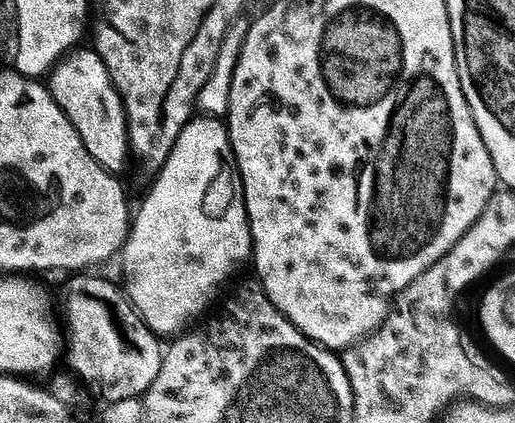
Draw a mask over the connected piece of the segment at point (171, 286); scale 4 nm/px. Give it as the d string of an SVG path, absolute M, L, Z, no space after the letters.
M209 116L195 117L180 133L175 147L172 148L171 155L168 156L167 162L164 164L162 170L156 174L153 181L155 181L154 187L147 192L146 199L143 200L142 207L138 210L138 215L135 218L133 215L132 225L129 227L126 236L126 244L123 246L120 255L120 263L122 262L123 268L126 269L127 287L125 286L125 289L128 291L128 297L134 309L138 311L138 315L140 315L143 322L146 322L152 328L154 334L158 335L159 339L170 340L175 336L181 335L183 332L189 331L207 313L205 310L214 302L214 293L245 262L247 265L251 261L254 252L254 241L250 235L250 221L248 220L248 212L246 211L246 197L244 196L244 188L242 187L242 177L238 171L238 161L234 158L232 140L230 139L230 132L225 121Z

